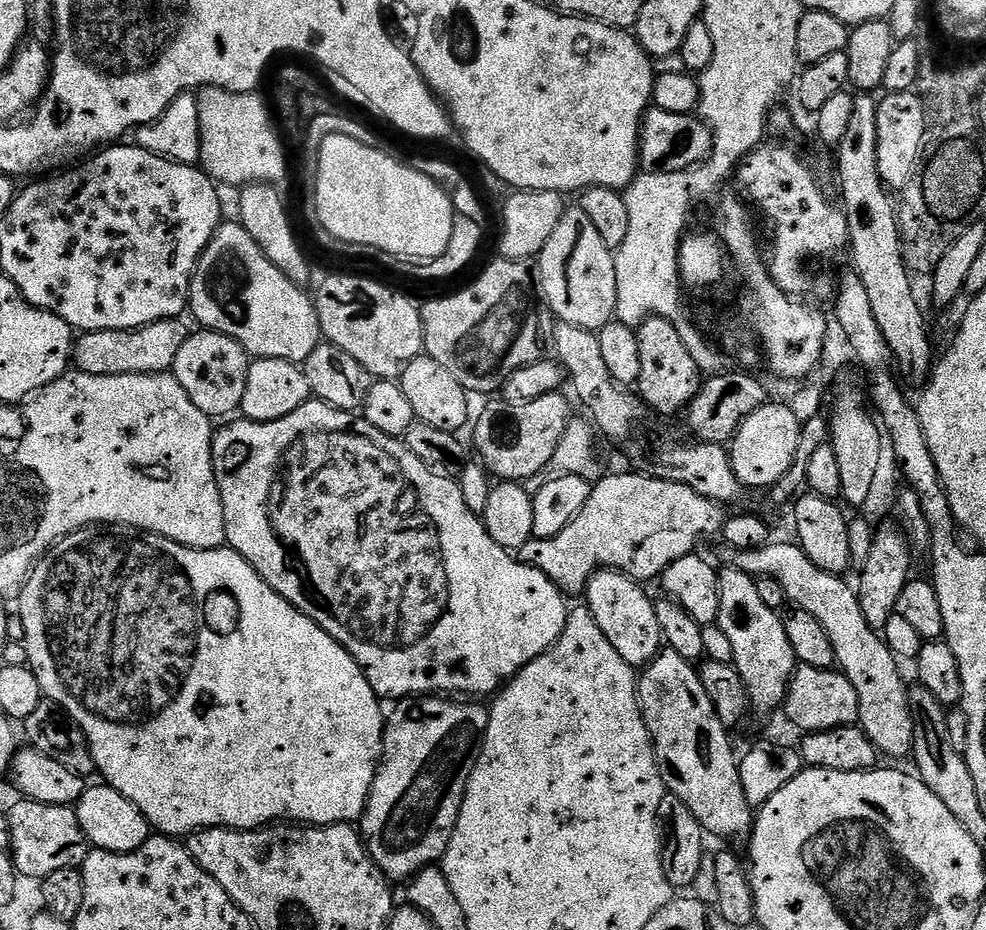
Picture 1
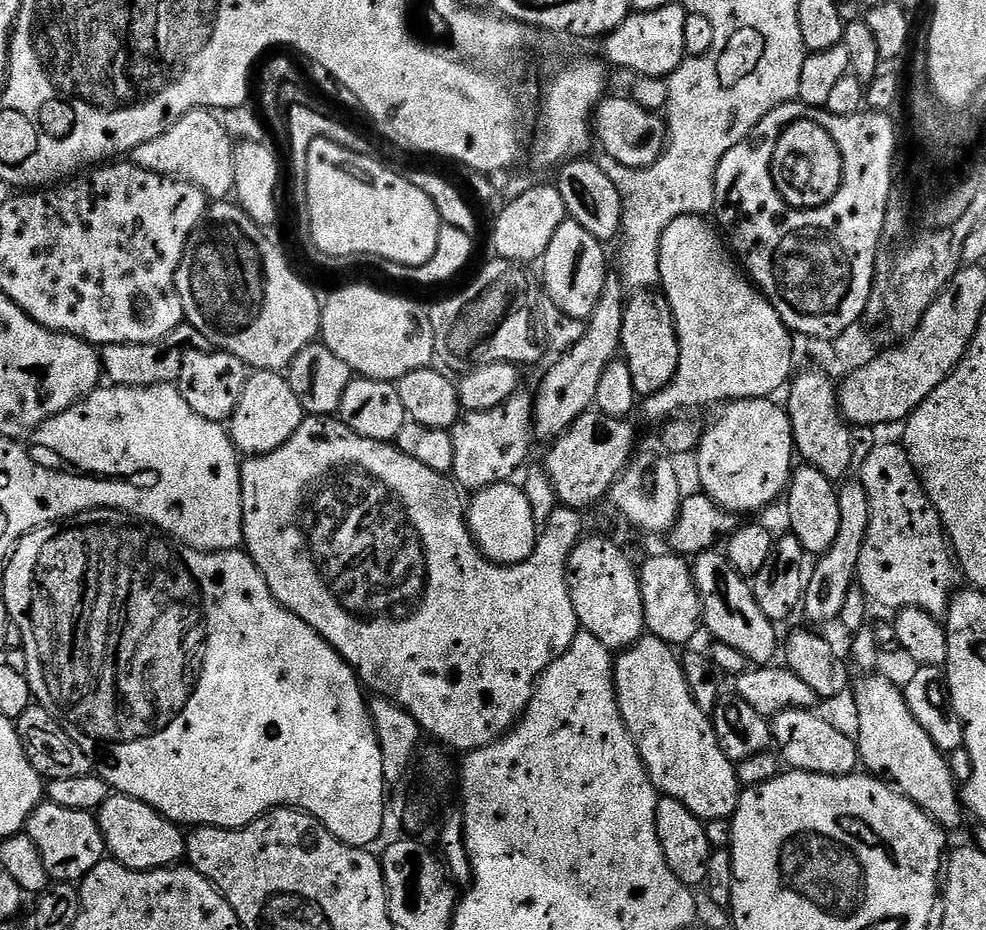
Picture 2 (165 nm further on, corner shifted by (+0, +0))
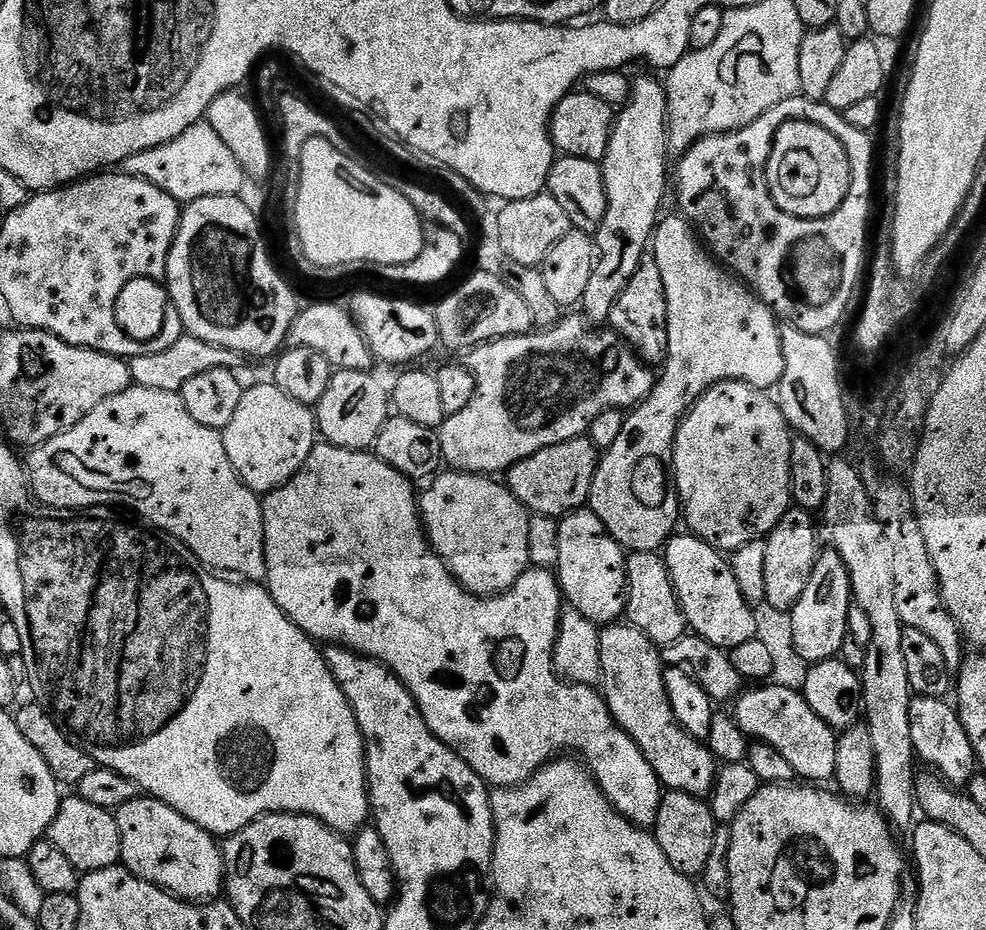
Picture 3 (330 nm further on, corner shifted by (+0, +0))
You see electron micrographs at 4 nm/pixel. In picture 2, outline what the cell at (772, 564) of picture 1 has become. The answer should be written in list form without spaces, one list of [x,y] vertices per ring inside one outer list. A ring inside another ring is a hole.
[[[881,674],[861,675],[859,677],[861,680],[858,681],[857,684],[855,681],[854,684],[854,692],[856,688],[856,728],[860,731],[860,736],[857,735],[855,737],[855,742],[860,754],[860,764],[863,765],[863,767],[868,767],[865,769],[867,769],[871,775],[891,784],[896,791],[901,792],[906,798],[910,798],[910,802],[917,804],[919,808],[924,811],[929,818],[935,820],[941,828],[951,830],[951,828],[958,827],[959,824],[963,822],[964,816],[966,817],[966,809],[962,803],[961,797],[958,795],[958,785],[956,783],[956,779],[954,778],[954,774],[950,770],[945,753],[937,750],[934,746],[934,742],[930,742],[930,734],[926,734],[926,730],[922,730],[922,726],[918,726],[918,718],[914,718],[914,714],[910,714],[910,706],[904,697],[903,687],[901,687],[899,683],[896,685],[894,681],[887,680],[886,677],[880,675]]]

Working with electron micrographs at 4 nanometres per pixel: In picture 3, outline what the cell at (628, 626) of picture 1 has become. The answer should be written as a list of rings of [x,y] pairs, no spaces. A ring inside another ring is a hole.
[[[585,506],[569,512],[558,523],[558,562],[554,575],[560,582],[560,591],[567,607],[578,610],[582,618],[594,622],[598,626],[615,624],[625,615],[628,607],[628,575],[626,574],[626,550],[613,536],[606,526],[602,526],[602,518]]]

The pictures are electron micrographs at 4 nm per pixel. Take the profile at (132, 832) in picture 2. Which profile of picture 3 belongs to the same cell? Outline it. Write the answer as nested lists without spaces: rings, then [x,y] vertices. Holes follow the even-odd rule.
[[[137,798],[126,802],[115,809],[114,815],[118,822],[118,834],[122,838],[120,858],[123,867],[138,878],[189,902],[212,902],[219,897],[216,895],[224,892],[224,854],[217,837],[211,832],[202,830],[202,826],[190,822],[190,818],[182,818],[178,810],[151,798]]]

